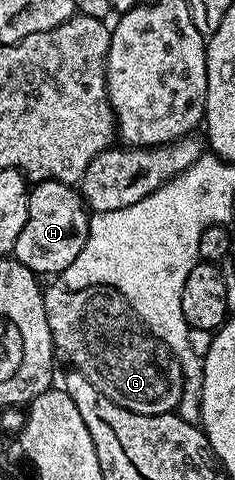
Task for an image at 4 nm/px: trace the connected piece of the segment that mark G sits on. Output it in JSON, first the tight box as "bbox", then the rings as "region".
{"bbox":[44,283,183,415],"region":[[[60,283],[44,290],[47,323],[53,336],[53,347],[70,361],[74,370],[80,371],[103,395],[107,395],[119,407],[135,411],[139,415],[163,415],[176,410],[183,395],[183,371],[161,341],[156,341],[149,330],[134,315],[125,296],[117,289],[106,289],[104,285],[92,285],[86,289],[66,289]]]}

